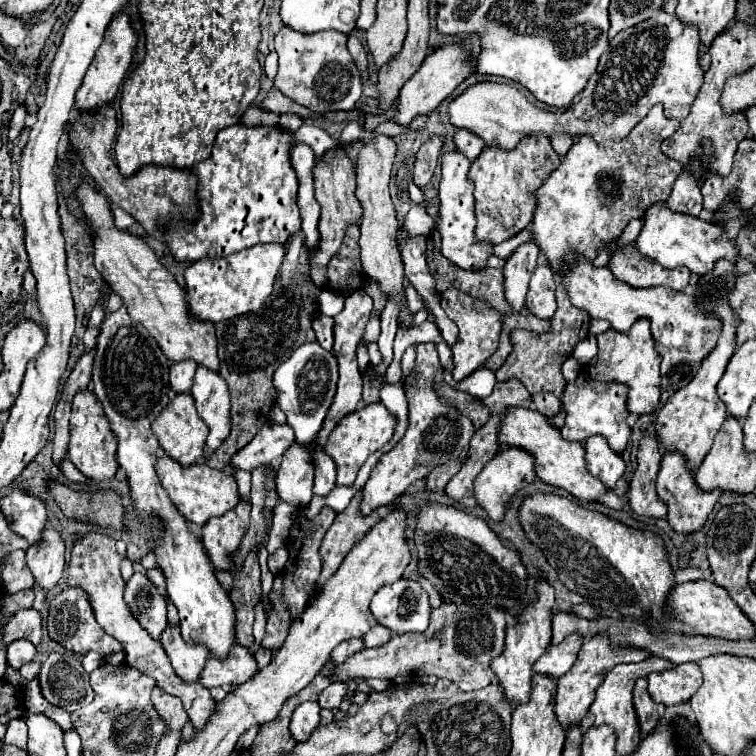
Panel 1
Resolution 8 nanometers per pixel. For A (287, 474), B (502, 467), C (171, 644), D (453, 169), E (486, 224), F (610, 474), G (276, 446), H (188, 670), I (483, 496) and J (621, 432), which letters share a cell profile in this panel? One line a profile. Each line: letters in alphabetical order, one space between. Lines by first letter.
A
B I
C H
D
E
F
G
J

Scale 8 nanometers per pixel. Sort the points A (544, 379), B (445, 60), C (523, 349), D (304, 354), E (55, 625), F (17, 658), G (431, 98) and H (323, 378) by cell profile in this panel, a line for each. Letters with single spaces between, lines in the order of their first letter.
A C
B G
D H
E
F

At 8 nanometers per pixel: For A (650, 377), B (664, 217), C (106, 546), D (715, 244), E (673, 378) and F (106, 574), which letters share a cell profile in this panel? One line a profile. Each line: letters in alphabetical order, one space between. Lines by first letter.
A
B D
C F
E

